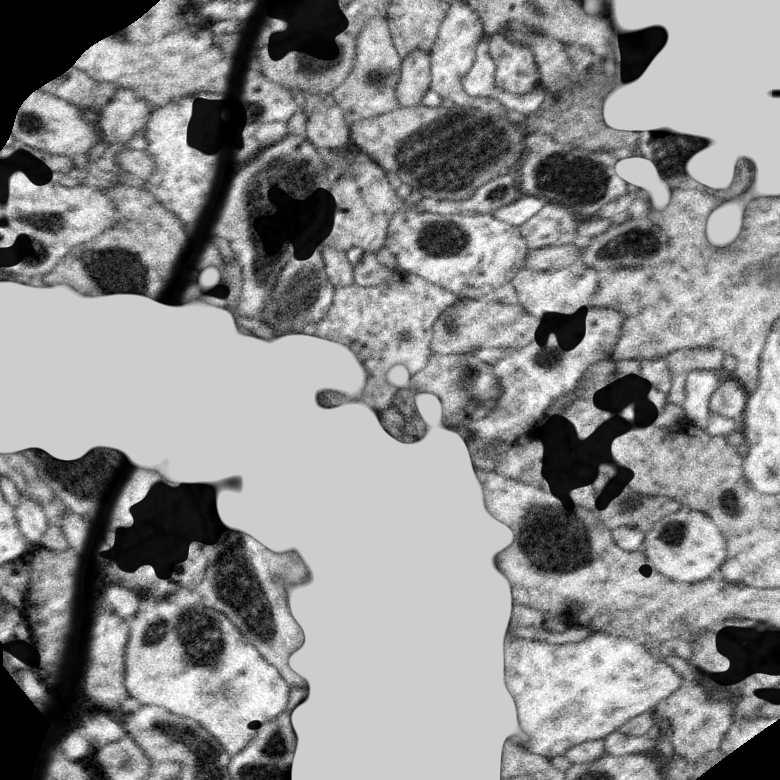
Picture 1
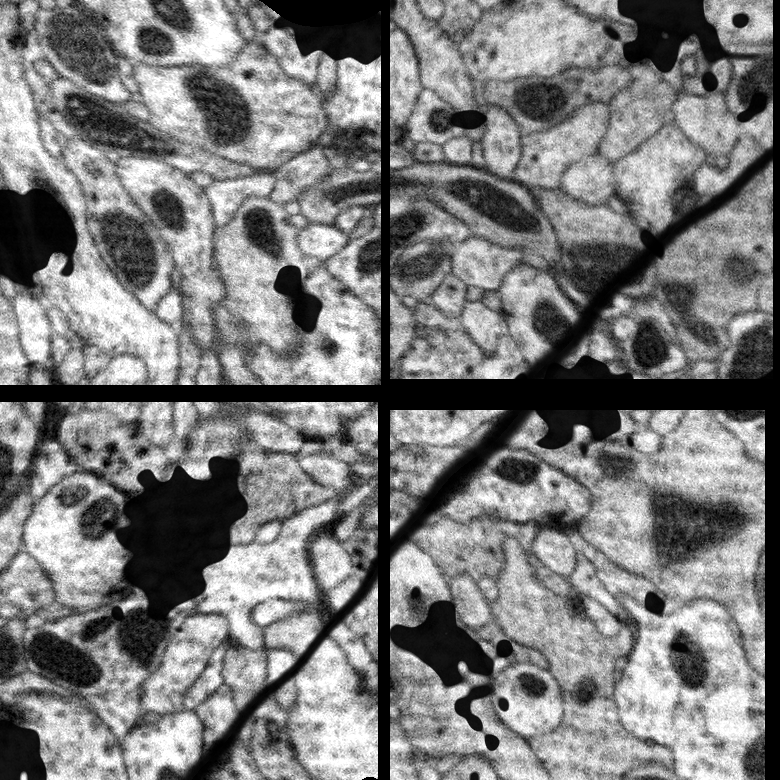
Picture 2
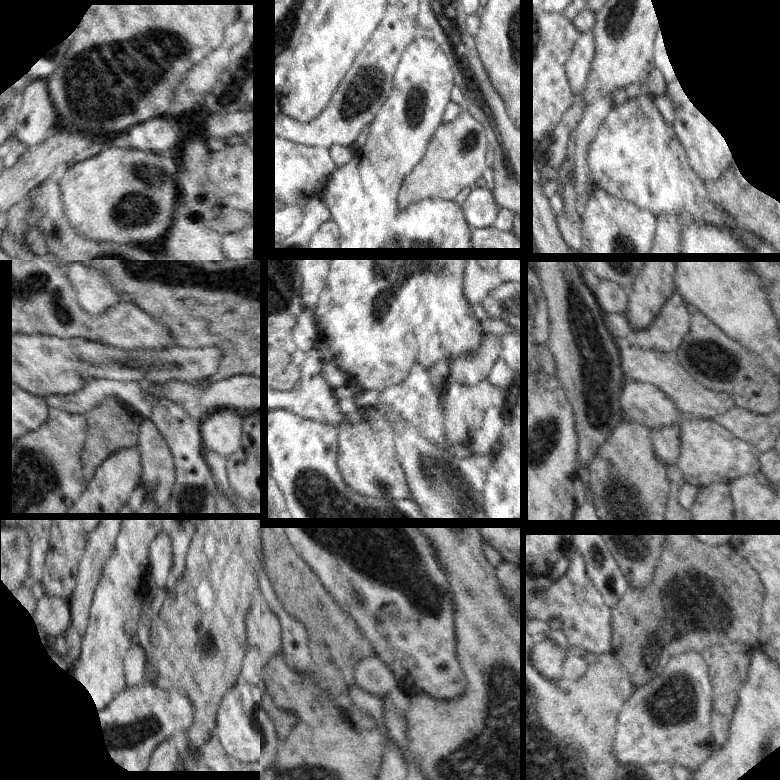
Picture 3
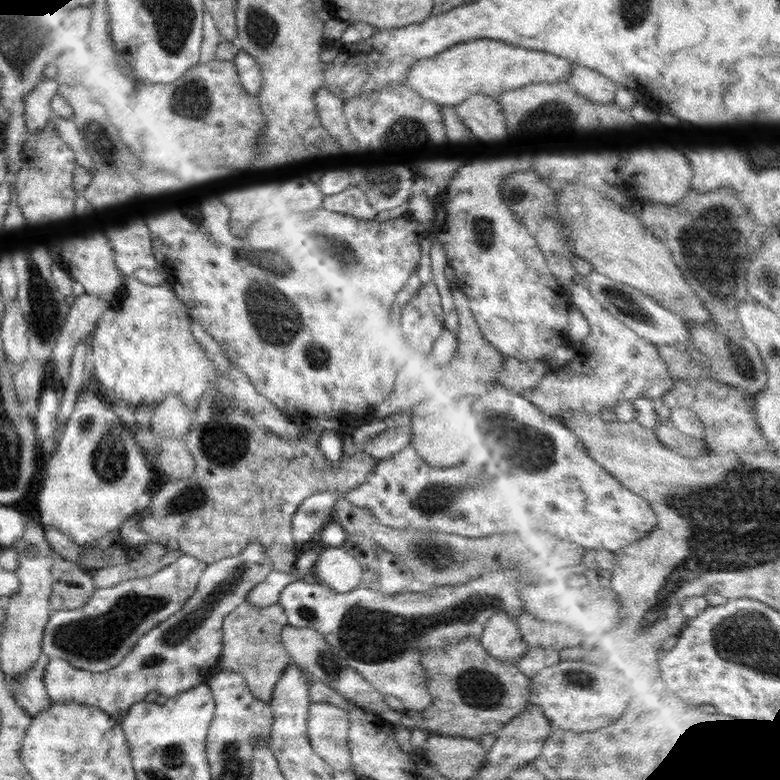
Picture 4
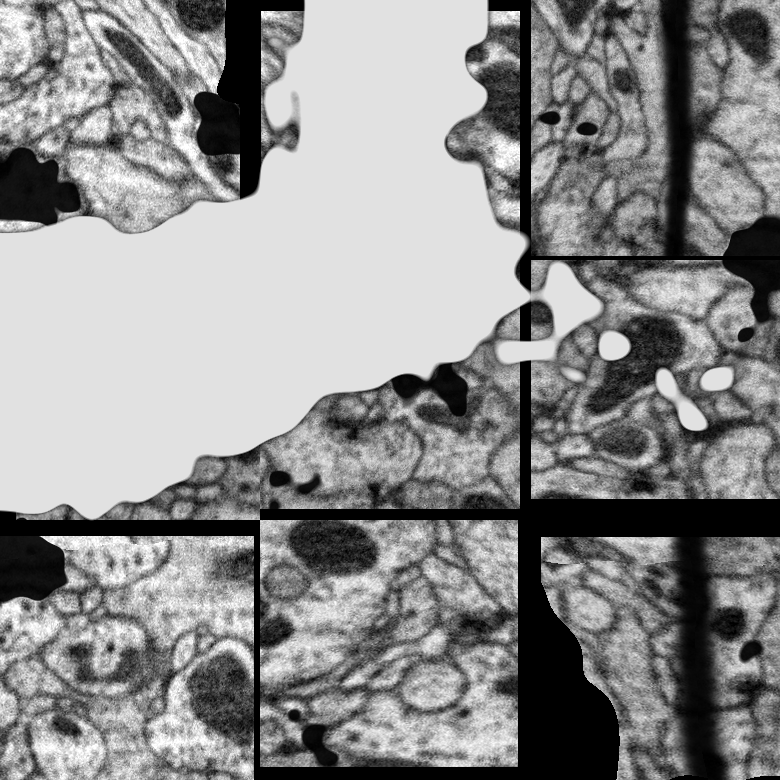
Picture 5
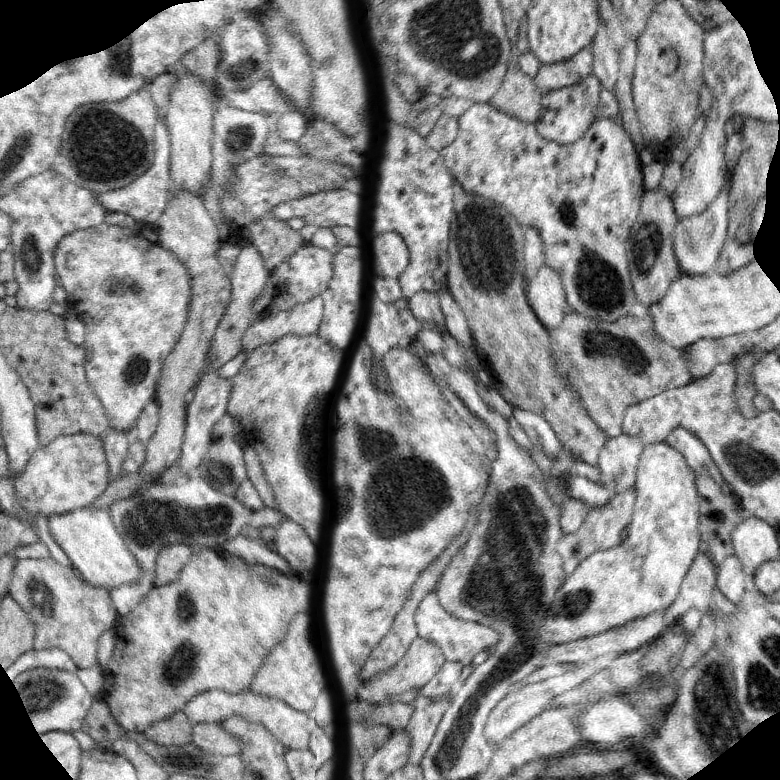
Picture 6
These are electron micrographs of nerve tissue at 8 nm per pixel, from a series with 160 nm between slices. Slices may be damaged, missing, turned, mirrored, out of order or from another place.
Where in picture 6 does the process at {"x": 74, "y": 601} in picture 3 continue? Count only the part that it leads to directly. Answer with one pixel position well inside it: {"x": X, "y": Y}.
{"x": 695, "y": 245}

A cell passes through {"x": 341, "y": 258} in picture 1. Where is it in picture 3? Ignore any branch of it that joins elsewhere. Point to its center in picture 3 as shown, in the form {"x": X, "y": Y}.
{"x": 473, "y": 369}

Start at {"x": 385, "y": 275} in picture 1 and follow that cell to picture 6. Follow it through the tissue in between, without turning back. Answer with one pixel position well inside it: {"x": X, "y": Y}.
{"x": 380, "y": 326}

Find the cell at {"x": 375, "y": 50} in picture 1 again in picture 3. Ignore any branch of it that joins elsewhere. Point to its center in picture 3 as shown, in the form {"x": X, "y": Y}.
{"x": 662, "y": 370}

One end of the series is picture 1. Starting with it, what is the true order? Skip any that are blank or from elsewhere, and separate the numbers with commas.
1, 2, 3, 4, 5, 6

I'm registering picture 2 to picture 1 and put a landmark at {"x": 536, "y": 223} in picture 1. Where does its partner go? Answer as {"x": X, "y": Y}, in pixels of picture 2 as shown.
{"x": 609, "y": 346}

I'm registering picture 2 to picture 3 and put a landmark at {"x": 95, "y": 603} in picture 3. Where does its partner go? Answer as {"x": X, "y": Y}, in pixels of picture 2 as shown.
{"x": 346, "y": 771}

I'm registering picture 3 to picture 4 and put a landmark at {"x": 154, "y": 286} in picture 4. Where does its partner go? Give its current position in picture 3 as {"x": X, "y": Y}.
{"x": 332, "y": 158}

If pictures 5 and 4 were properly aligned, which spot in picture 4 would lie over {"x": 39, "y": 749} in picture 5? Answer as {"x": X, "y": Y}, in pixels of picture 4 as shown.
{"x": 554, "y": 701}

